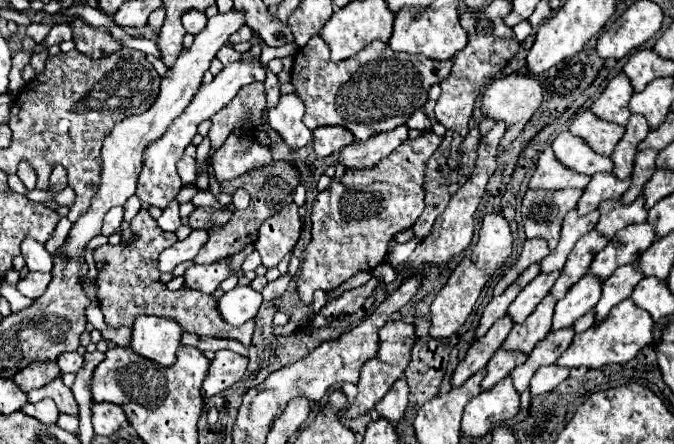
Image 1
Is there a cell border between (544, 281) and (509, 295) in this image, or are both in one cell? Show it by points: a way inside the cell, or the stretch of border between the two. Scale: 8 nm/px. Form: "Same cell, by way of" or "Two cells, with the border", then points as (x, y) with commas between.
Two cells, with the border (507, 314), (510, 305), (518, 296), (518, 293), (542, 272)

